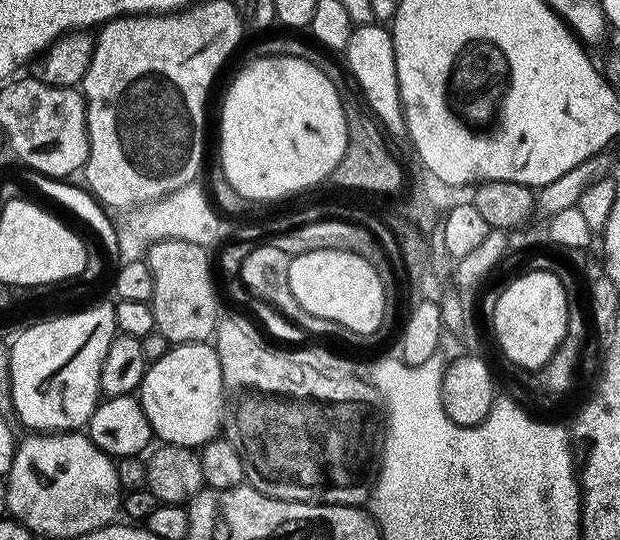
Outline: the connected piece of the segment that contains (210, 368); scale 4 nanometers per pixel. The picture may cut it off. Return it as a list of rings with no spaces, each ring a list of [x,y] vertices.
[[[208,342],[178,343],[170,346],[169,351],[159,361],[148,364],[145,379],[139,392],[141,407],[147,415],[147,421],[153,434],[161,443],[174,443],[194,449],[209,442],[222,430],[223,416],[227,411],[225,402],[225,382],[219,365],[216,346]]]

